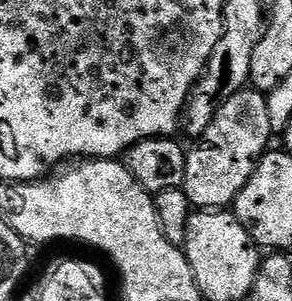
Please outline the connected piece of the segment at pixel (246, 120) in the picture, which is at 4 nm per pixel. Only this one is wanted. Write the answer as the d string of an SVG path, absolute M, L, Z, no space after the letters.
M245 89L234 93L234 97L230 97L230 101L222 105L222 109L218 109L214 121L205 129L203 135L193 142L196 144L187 148L186 181L182 190L186 193L193 208L201 211L223 211L231 208L236 202L238 193L246 189L246 181L254 177L260 158L264 156L265 151L269 150L268 138L273 138L273 135L267 94L255 89Z

